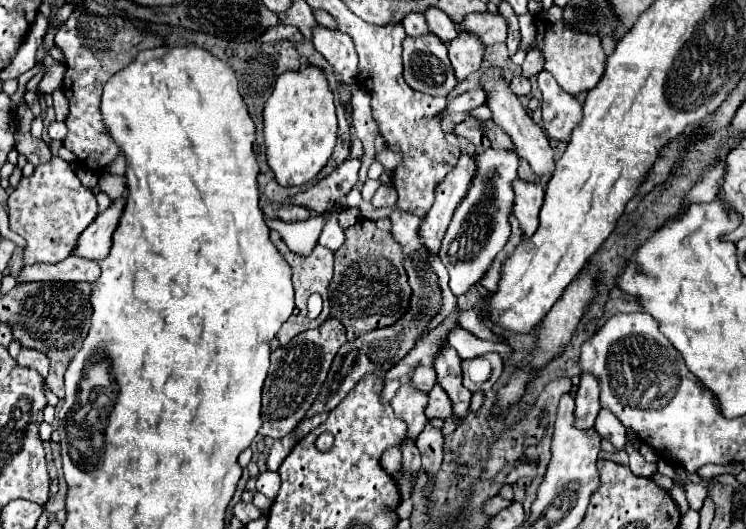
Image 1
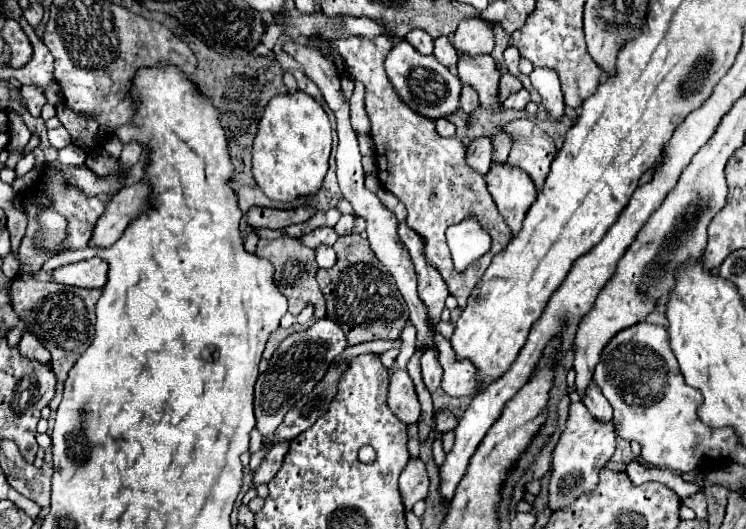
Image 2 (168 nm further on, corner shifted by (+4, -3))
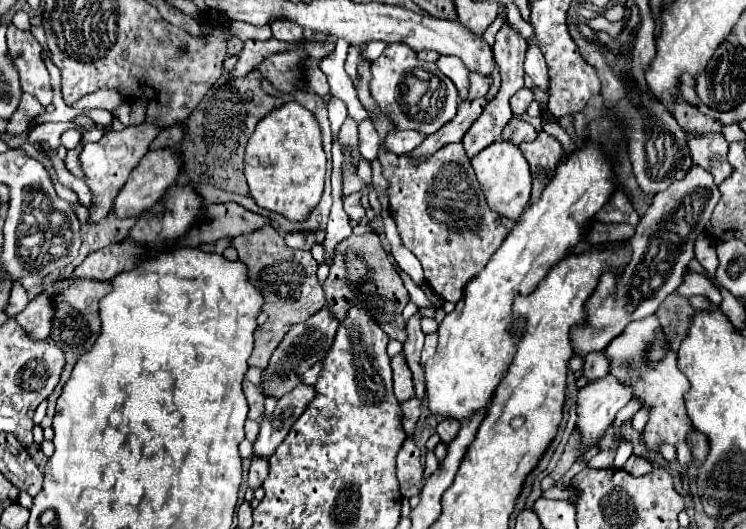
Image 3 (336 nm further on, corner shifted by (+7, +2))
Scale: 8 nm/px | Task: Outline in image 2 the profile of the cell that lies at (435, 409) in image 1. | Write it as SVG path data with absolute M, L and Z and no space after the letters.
M438 410L438 414L436 414L434 422L436 422L436 430L444 434L444 432L448 432L448 430L454 430L454 428L456 428L458 418L456 418L450 410Z

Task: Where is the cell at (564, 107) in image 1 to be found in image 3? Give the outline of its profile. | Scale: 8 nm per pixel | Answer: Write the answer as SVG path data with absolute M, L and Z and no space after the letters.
M535 45L527 47L527 53L525 53L525 75L529 75L539 89L547 91L549 75L547 75L545 57L541 55L539 47L535 47Z

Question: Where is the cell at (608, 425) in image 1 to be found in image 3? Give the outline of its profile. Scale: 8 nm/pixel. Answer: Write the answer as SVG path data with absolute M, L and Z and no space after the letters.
M591 351L585 357L585 367L583 367L583 375L589 381L595 381L603 375L609 373L609 357L605 355L605 351Z

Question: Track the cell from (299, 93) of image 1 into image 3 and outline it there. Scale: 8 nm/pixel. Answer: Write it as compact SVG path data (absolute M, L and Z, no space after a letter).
M291 101L271 111L261 123L257 123L245 149L245 179L253 201L273 213L283 215L287 221L305 221L309 213L319 205L325 183L325 153L321 145L321 129L311 111Z

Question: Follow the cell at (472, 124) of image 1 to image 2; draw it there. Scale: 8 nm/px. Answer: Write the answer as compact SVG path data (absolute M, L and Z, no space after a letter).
M526 118L504 124L502 132L512 138L510 164L522 168L532 178L536 190L542 190L544 178L548 176L550 162L554 160L556 152L554 140Z

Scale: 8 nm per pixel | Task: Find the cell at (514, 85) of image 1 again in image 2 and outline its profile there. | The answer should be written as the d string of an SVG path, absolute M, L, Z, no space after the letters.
M522 88L520 92L514 92L512 96L508 96L508 100L504 100L504 108L524 110L528 102L530 102L530 94L528 94L528 90L526 90L526 88Z

